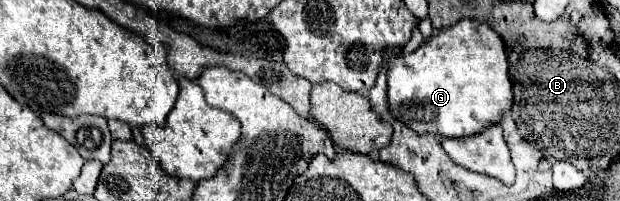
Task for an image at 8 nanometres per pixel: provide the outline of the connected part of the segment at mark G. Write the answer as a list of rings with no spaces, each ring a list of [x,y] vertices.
[[[459,20],[457,24],[439,30],[439,34],[425,40],[415,52],[395,56],[387,70],[389,108],[395,118],[409,124],[415,132],[433,132],[443,138],[475,136],[493,124],[499,124],[503,114],[513,106],[513,82],[509,76],[509,60],[505,42],[485,22]]]

